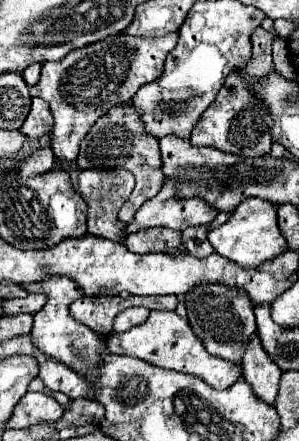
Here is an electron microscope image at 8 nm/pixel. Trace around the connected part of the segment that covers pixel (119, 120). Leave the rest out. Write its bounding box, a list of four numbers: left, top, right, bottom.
[77,104,163,224]

